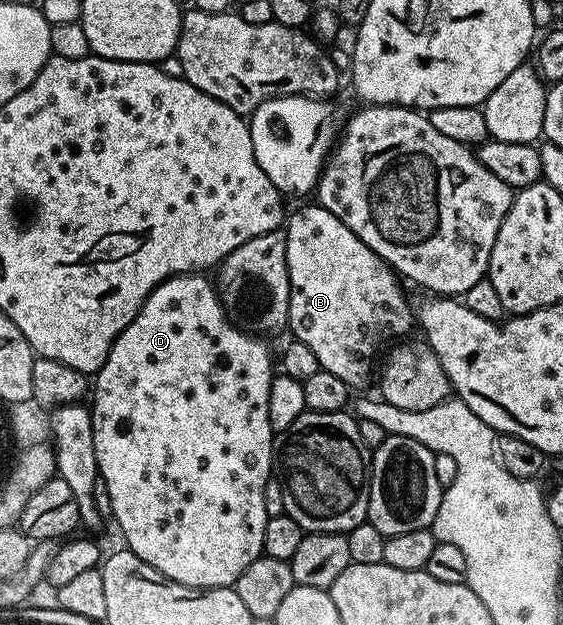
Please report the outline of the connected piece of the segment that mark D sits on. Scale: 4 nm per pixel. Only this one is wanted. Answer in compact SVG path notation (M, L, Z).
M203 273L198 274L180 274L176 278L167 278L166 281L158 288L154 288L154 292L150 292L150 296L142 304L142 308L138 312L138 316L134 316L134 320L125 330L118 336L118 340L114 340L114 344L110 348L110 356L106 356L106 364L102 364L102 368L96 371L94 375L94 385L90 390L90 409L92 412L92 427L94 428L94 456L98 460L98 468L100 473L98 478L105 481L109 485L110 504L113 505L111 517L120 525L120 530L124 533L123 545L127 549L134 551L139 558L146 560L146 564L150 564L158 572L162 572L162 576L166 576L170 580L174 580L178 584L186 584L194 586L200 590L212 590L215 586L235 587L238 576L242 576L242 572L246 572L246 568L250 564L254 564L256 558L264 554L264 545L262 544L262 536L266 536L266 524L268 523L268 513L266 512L266 500L264 493L266 492L266 484L268 479L274 474L274 431L270 424L270 384L274 377L274 350L264 343L259 337L253 336L247 330L241 330L227 314L224 313L224 304L220 300L217 287Z

